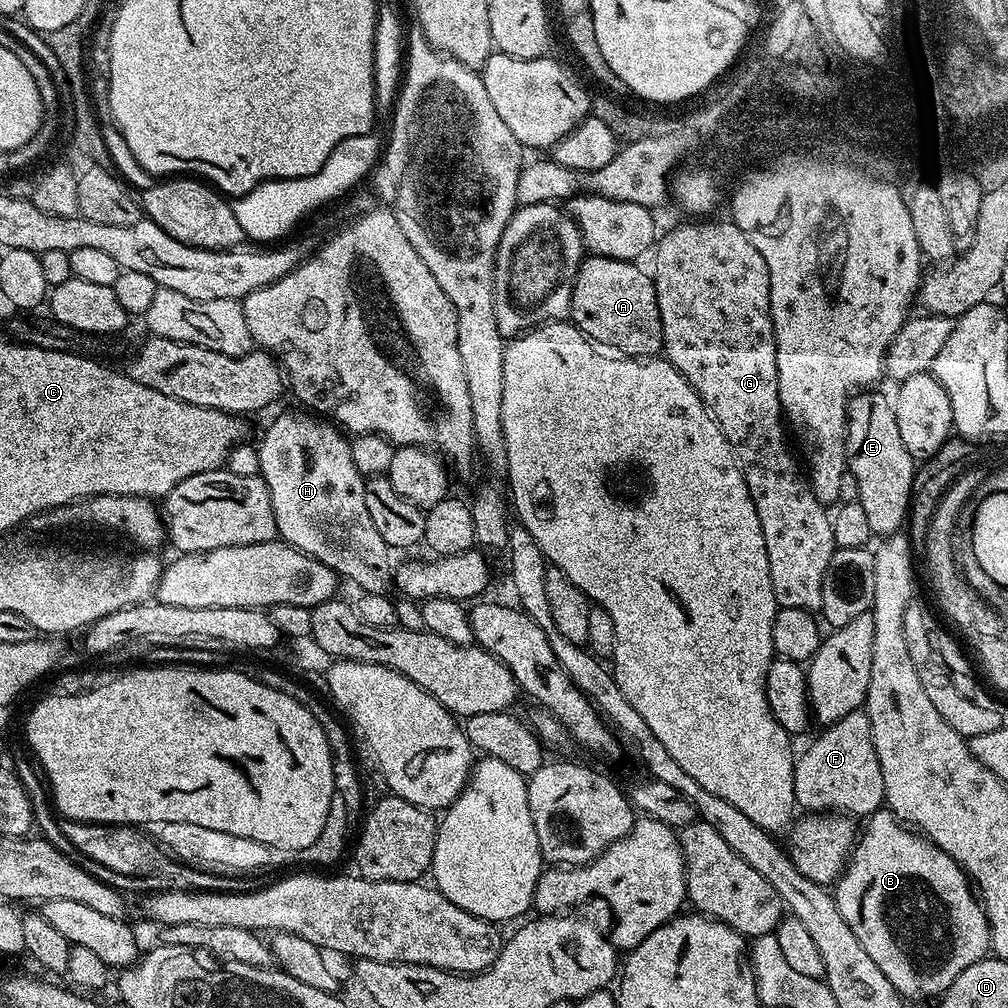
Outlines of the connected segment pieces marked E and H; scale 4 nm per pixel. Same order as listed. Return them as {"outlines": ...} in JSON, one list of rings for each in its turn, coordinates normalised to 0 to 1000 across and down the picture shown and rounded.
{"outlines":[[[[854,387],[844,394],[841,399],[841,468],[850,475],[851,498],[855,506],[859,506],[859,515],[863,518],[866,533],[876,534],[890,531],[898,523],[901,515],[901,499],[905,489],[905,475],[909,469],[910,461],[907,453],[899,442],[895,442],[895,430],[891,427],[889,402],[881,397],[873,387]]],[[[280,411],[278,412],[264,427],[258,440],[255,441],[257,450],[257,471],[265,480],[268,486],[269,502],[272,506],[274,526],[277,533],[285,540],[292,541],[294,545],[300,546],[304,551],[312,553],[312,555],[319,558],[323,562],[327,562],[336,572],[345,573],[349,578],[353,579],[357,587],[381,589],[384,590],[391,581],[391,558],[387,556],[389,551],[388,545],[382,538],[382,535],[372,525],[371,518],[368,517],[367,508],[363,503],[362,496],[362,473],[354,466],[351,456],[347,451],[348,438],[339,433],[340,428],[333,424],[330,420],[310,411]]]]}

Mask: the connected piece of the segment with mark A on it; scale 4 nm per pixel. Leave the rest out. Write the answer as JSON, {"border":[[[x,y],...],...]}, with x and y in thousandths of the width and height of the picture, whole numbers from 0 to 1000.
{"border":[[[583,252],[575,260],[567,285],[566,320],[592,342],[624,355],[655,353],[659,347],[651,280],[635,264],[626,258]]]}

